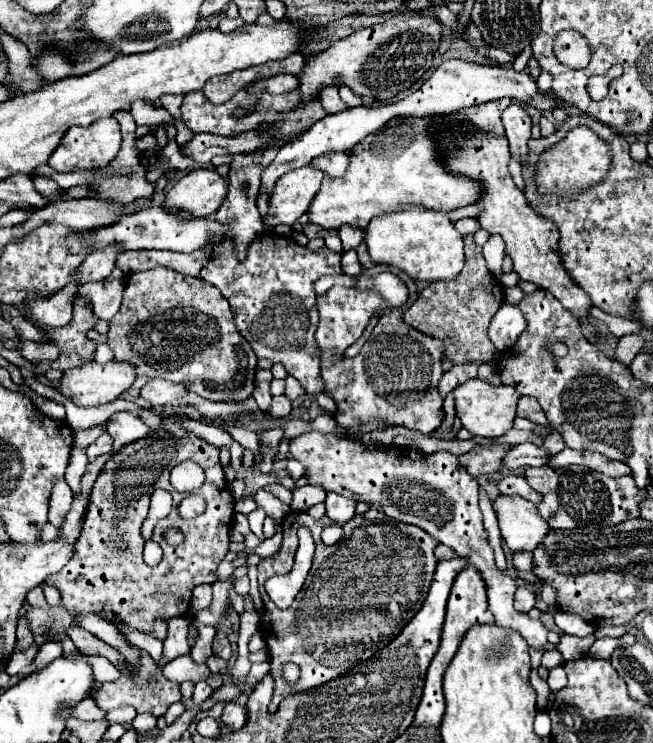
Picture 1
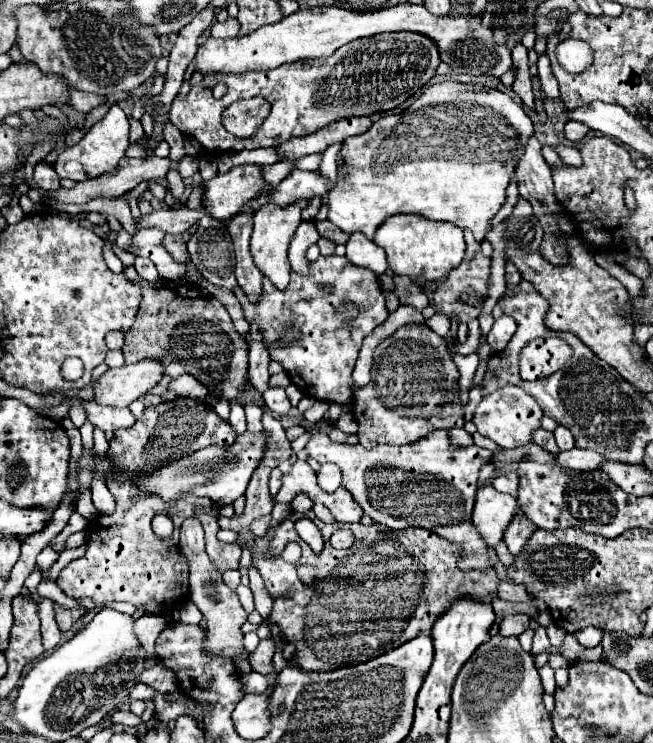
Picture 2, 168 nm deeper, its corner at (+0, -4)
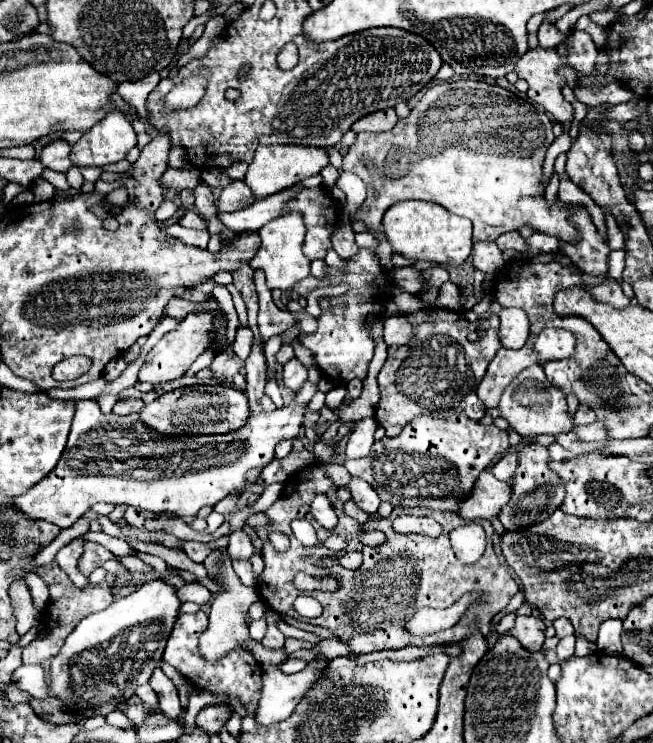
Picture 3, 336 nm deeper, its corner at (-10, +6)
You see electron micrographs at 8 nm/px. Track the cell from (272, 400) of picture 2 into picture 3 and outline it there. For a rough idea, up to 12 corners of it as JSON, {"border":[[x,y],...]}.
{"border":[[298,358],[284,364],[284,384],[298,390],[308,378],[308,368]]}

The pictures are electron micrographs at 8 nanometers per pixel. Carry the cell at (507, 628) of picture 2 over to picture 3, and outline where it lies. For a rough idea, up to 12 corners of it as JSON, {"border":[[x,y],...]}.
{"border":[[516,616],[508,634],[526,650],[538,652],[546,624],[538,616]]}

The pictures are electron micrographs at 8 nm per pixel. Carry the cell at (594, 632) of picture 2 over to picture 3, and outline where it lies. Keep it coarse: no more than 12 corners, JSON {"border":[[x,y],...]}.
{"border":[[608,620],[600,626],[596,648],[622,656],[622,622]]}

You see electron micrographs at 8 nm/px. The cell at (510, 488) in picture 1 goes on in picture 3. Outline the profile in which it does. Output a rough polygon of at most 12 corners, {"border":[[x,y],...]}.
{"border":[[506,454],[492,468],[498,480],[508,482],[518,466],[516,454]]}

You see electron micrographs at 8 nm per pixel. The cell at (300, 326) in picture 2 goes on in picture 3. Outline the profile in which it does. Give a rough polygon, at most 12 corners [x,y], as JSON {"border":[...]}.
{"border":[[370,250],[348,272],[308,276],[292,296],[348,282],[302,344],[328,380],[366,378],[386,272]]}

